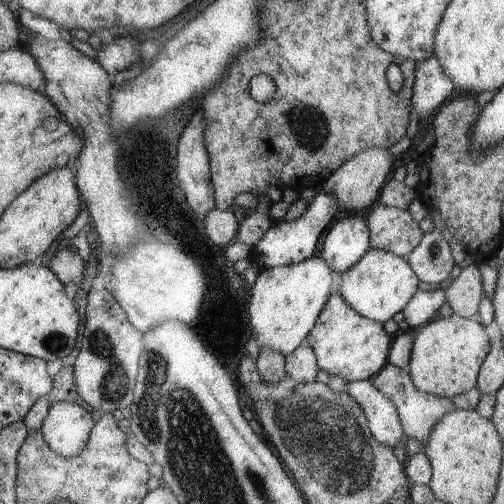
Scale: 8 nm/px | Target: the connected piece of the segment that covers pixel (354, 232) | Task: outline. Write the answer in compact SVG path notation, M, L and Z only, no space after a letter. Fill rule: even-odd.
M352 215L338 220L330 228L319 256L338 277L349 271L370 249L367 222Z

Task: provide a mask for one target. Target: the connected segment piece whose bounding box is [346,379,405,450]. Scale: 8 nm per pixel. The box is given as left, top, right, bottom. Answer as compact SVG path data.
M369 379L350 381L346 392L362 407L372 436L394 450L405 432L395 404L382 394Z

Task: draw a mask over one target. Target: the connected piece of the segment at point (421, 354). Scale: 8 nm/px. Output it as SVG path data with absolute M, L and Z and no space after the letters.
M454 314L449 318L436 318L416 330L411 359L406 370L419 391L453 399L476 386L479 370L490 352L490 345L485 326L476 317L467 319Z

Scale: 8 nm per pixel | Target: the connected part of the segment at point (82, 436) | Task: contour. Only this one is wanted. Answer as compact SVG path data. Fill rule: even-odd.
M56 402L49 408L39 431L55 453L70 458L86 448L94 423L91 412L82 406Z

